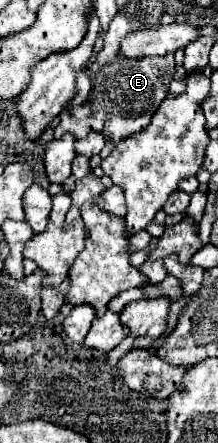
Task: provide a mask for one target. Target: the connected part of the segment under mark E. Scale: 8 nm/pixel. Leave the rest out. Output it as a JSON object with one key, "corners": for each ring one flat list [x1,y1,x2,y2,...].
{"corners":[[174,54,148,56,148,58,124,58,116,66,108,66,100,78,96,78,96,106,88,106,88,100,80,106,70,106,60,112,60,128,74,134,76,138,88,136,90,124,94,130,108,134,110,140,118,142,134,132,148,126,152,114,168,94,168,84,174,78]]}

